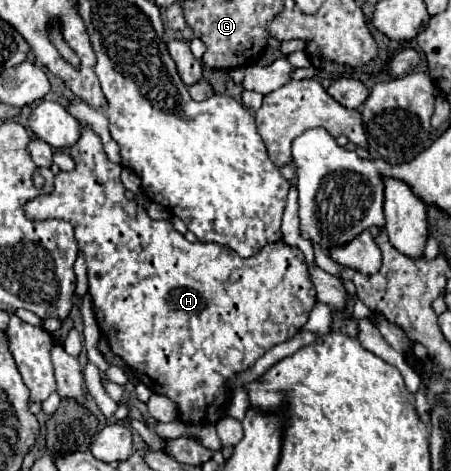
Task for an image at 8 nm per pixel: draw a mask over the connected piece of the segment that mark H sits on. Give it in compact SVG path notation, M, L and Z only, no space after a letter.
M82 128L80 140L70 148L70 156L76 162L76 168L72 172L60 172L56 176L54 182L54 190L48 196L36 196L32 200L28 200L24 204L24 214L30 220L48 220L48 218L60 218L60 220L68 220L74 230L76 230L76 240L78 240L78 248L84 252L86 256L86 264L88 264L88 292L94 300L94 314L96 314L96 322L100 326L100 332L108 338L108 344L112 348L114 354L118 354L138 376L140 382L144 382L150 390L154 392L162 392L166 398L170 398L176 408L178 408L178 420L180 422L196 422L196 424L216 424L222 416L226 416L228 408L230 408L230 388L228 388L228 380L232 380L238 372L248 370L254 366L254 362L264 356L272 346L288 342L294 338L294 334L298 334L304 324L308 322L308 314L312 310L312 306L316 304L316 290L314 284L310 280L310 272L308 272L308 264L304 260L304 254L294 248L284 244L282 240L264 246L256 256L252 258L240 258L236 252L232 252L226 246L220 246L216 242L188 242L182 234L178 234L174 230L174 226L168 220L152 220L146 210L142 206L138 206L134 200L126 198L126 188L120 182L120 172L122 166L114 164L108 160L100 138L92 132L92 128Z

